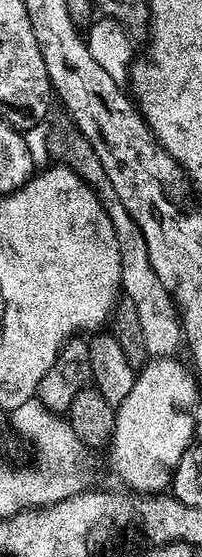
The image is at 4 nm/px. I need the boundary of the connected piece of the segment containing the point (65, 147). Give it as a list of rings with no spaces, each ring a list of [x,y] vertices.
[[[69,132],[58,142],[58,150],[62,153],[61,161],[75,170],[89,186],[98,191],[102,205],[106,207],[108,216],[112,220],[112,228],[116,232],[116,244],[120,248],[120,280],[122,281],[121,293],[128,301],[129,309],[133,310],[136,320],[140,324],[140,336],[144,340],[144,348],[151,359],[168,358],[177,355],[183,347],[182,323],[178,317],[178,308],[174,299],[170,297],[164,284],[156,280],[156,272],[152,272],[152,260],[148,260],[148,244],[144,244],[144,232],[128,216],[124,204],[112,192],[112,184],[104,176],[104,168],[100,168],[100,160],[96,160],[96,152],[84,140],[81,134]]]

